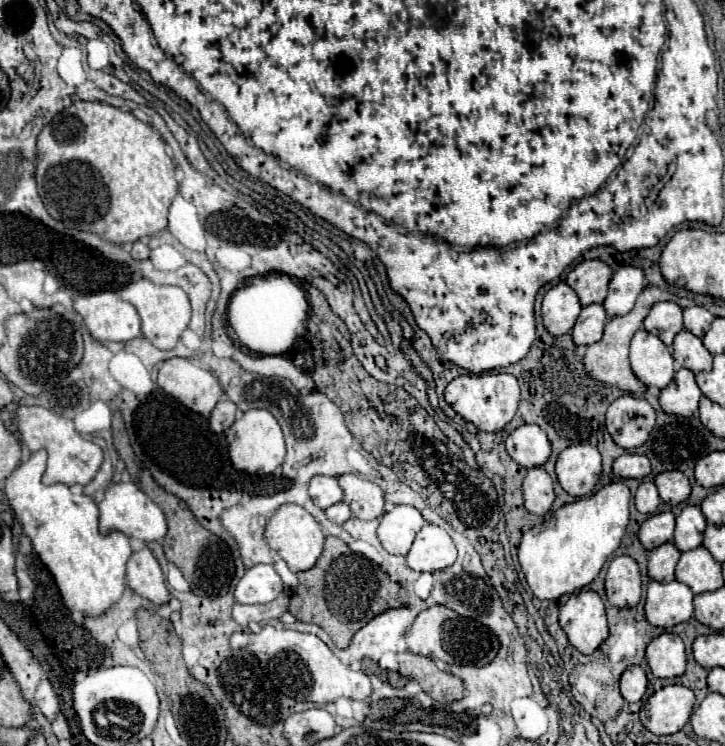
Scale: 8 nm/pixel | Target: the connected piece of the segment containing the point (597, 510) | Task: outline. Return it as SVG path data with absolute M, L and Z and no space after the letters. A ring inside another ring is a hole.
M612 482L588 498L560 506L540 526L530 528L518 546L518 560L532 594L540 600L556 600L562 594L588 586L624 538L628 502L628 486L624 482Z

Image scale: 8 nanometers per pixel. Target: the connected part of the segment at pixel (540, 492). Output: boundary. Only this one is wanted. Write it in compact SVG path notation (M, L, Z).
M542 468L528 470L522 482L522 492L524 492L524 508L530 514L542 516L552 508L552 502L554 502L552 478Z

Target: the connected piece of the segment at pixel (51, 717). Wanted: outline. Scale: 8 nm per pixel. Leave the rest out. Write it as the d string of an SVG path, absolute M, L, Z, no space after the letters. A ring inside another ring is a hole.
M44 680L44 682L38 686L34 698L36 698L36 706L38 706L40 712L46 716L46 720L48 720L48 722L54 722L60 710L58 710L58 698L56 698L56 694L54 694L54 690L52 690L52 686L50 686L48 680Z

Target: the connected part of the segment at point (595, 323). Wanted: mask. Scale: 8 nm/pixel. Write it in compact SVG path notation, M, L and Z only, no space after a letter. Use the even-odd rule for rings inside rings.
M590 304L584 306L574 328L572 328L572 340L576 346L590 346L602 338L606 324L606 312L602 304Z

